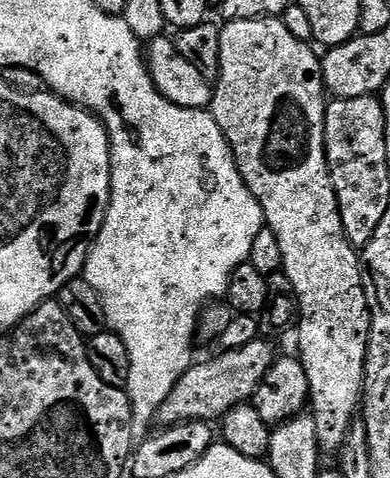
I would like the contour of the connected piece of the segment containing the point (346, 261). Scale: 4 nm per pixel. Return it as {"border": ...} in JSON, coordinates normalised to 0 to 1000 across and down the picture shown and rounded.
{"border":[[[721,36],[603,38],[577,50],[582,54],[564,61],[564,142],[546,174],[549,209],[533,228],[585,293],[636,402],[646,402],[667,427],[679,471],[708,485],[723,538],[721,571],[749,594],[769,651],[759,676],[759,745],[779,762],[790,787],[790,862],[810,879],[815,933],[831,946],[867,946],[928,845],[949,709],[949,638],[938,626],[938,596],[928,592],[923,531],[882,485],[836,333],[841,199],[826,174],[826,126],[797,90],[759,84],[759,75],[738,67]]]}

